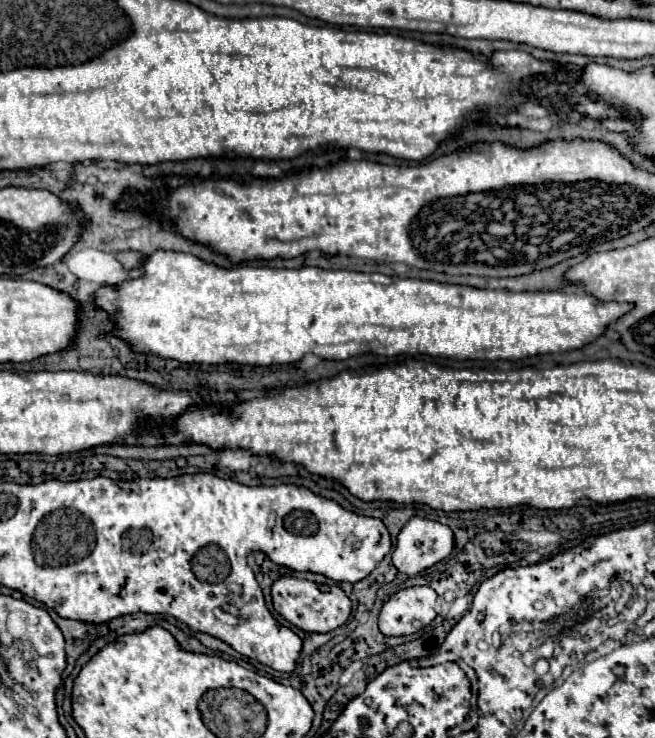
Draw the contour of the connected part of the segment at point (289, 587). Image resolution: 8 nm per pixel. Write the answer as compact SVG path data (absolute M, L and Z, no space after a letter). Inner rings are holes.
M280 577L272 585L272 603L274 609L292 625L296 625L302 631L308 633L328 633L334 631L336 627L344 625L346 619L350 617L352 603L346 597L346 593L338 587L332 585L332 589L324 589L316 585L314 581L306 579L296 579L296 577Z

